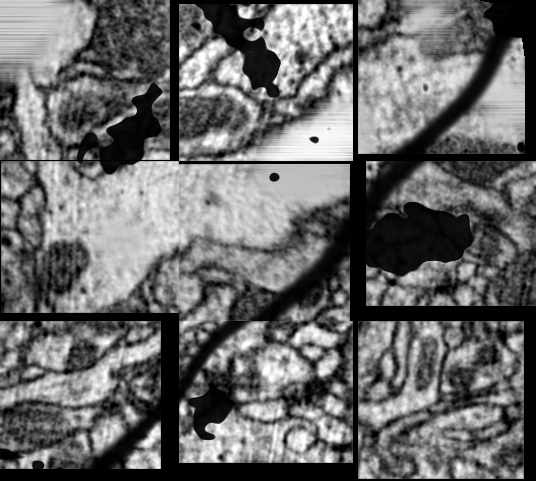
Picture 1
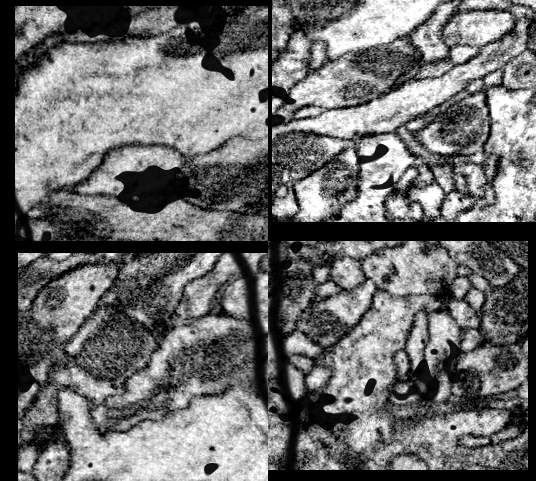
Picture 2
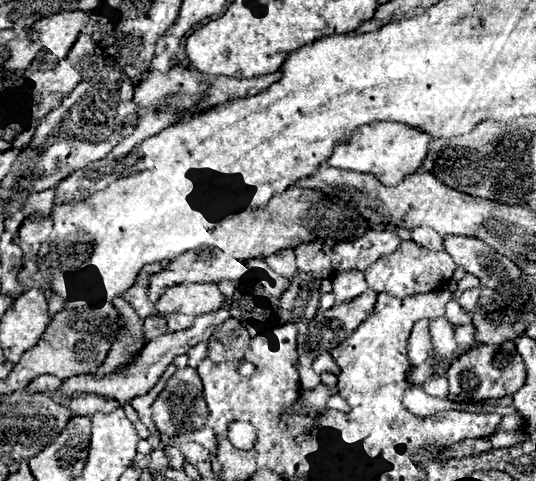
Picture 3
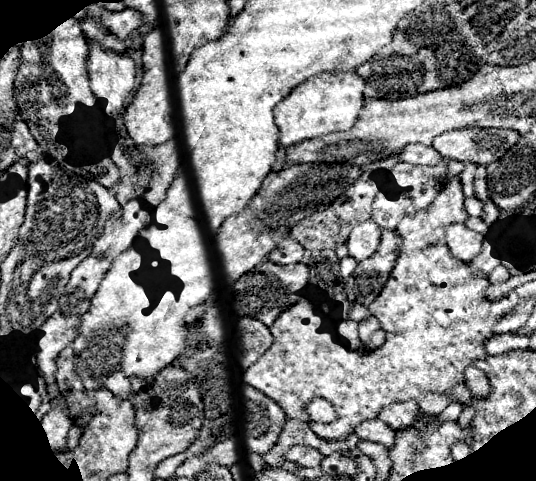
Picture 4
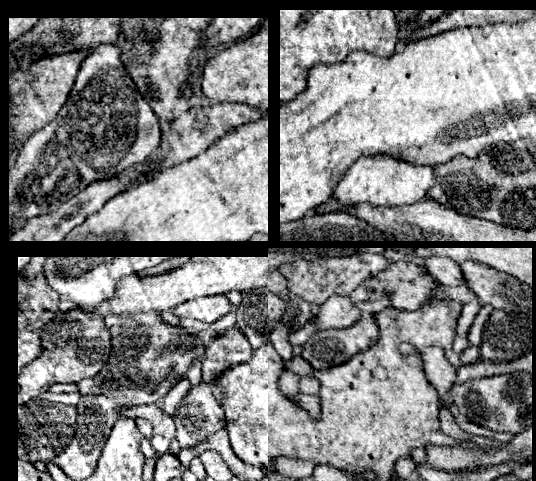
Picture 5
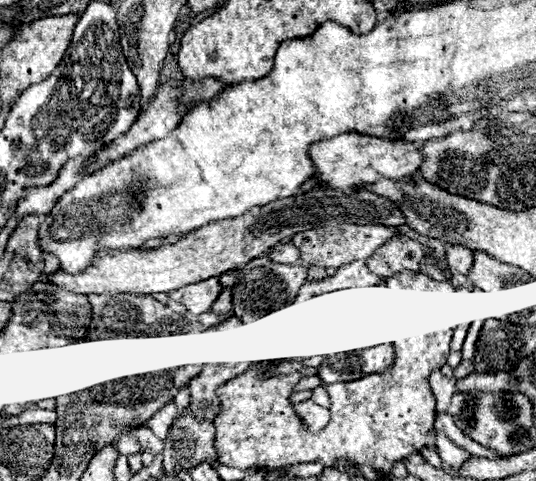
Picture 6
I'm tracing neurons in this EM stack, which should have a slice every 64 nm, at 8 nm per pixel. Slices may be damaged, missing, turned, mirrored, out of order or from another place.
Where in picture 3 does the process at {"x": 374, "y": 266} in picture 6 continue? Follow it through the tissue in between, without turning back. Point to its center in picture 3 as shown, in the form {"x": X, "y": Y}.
{"x": 412, "y": 271}

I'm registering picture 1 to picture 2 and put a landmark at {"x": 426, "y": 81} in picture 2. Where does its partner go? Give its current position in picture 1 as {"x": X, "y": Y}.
{"x": 136, "y": 342}

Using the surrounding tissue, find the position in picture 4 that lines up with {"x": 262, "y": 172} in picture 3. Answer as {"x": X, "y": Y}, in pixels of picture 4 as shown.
{"x": 228, "y": 181}

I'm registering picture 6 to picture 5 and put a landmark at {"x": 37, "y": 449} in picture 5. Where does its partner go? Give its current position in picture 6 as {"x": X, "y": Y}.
{"x": 12, "y": 473}

